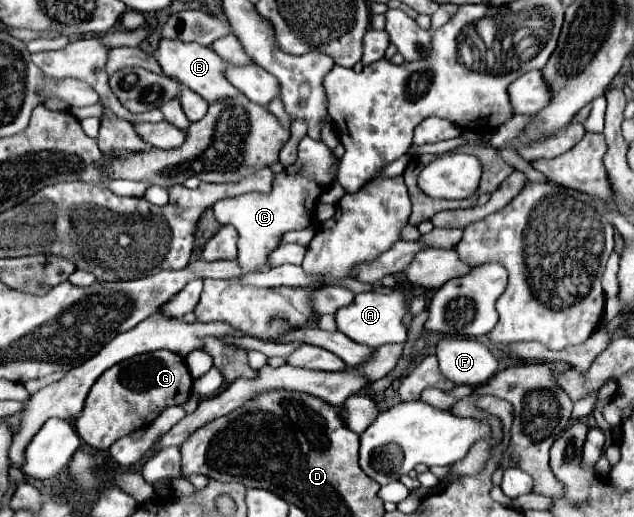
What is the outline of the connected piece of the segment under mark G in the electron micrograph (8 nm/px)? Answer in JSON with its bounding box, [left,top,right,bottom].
[75,351,193,451]

